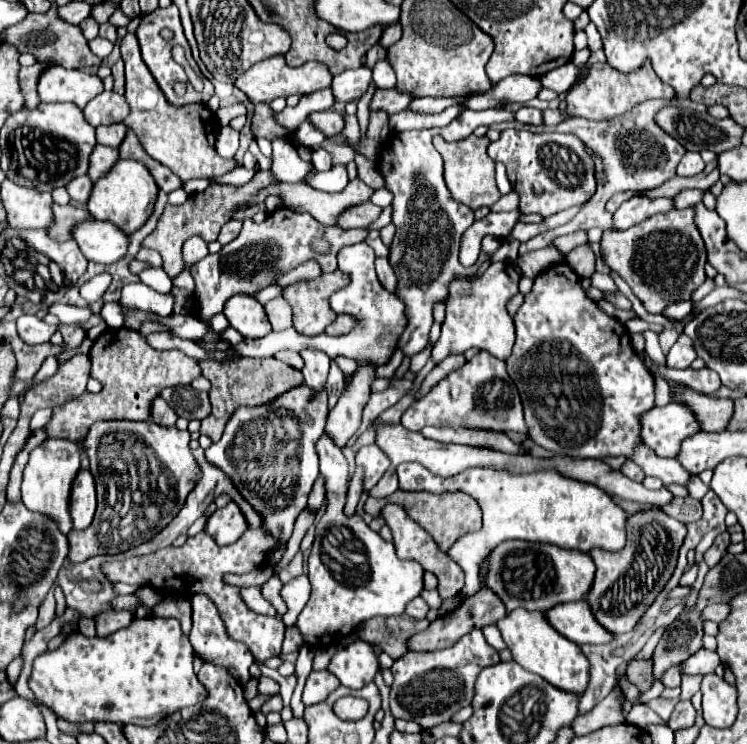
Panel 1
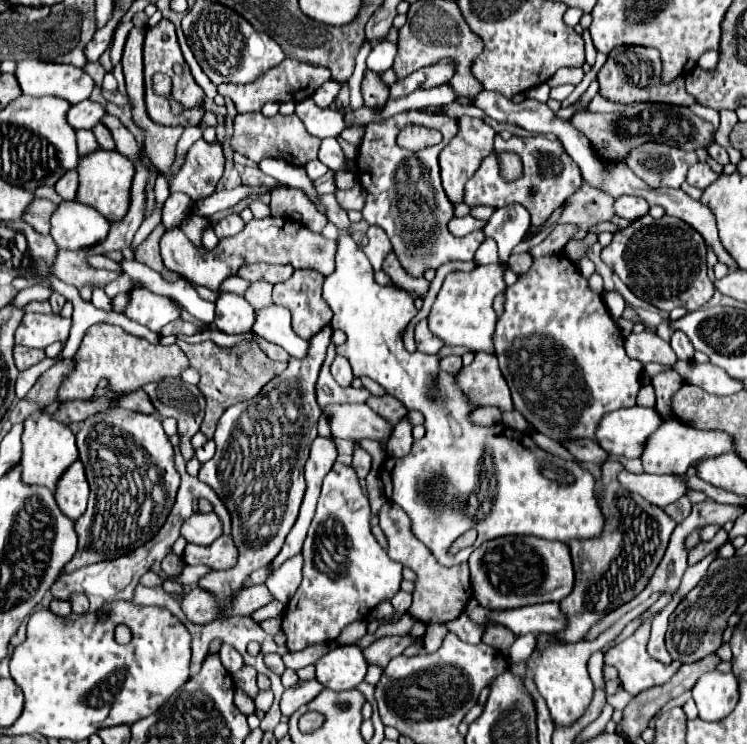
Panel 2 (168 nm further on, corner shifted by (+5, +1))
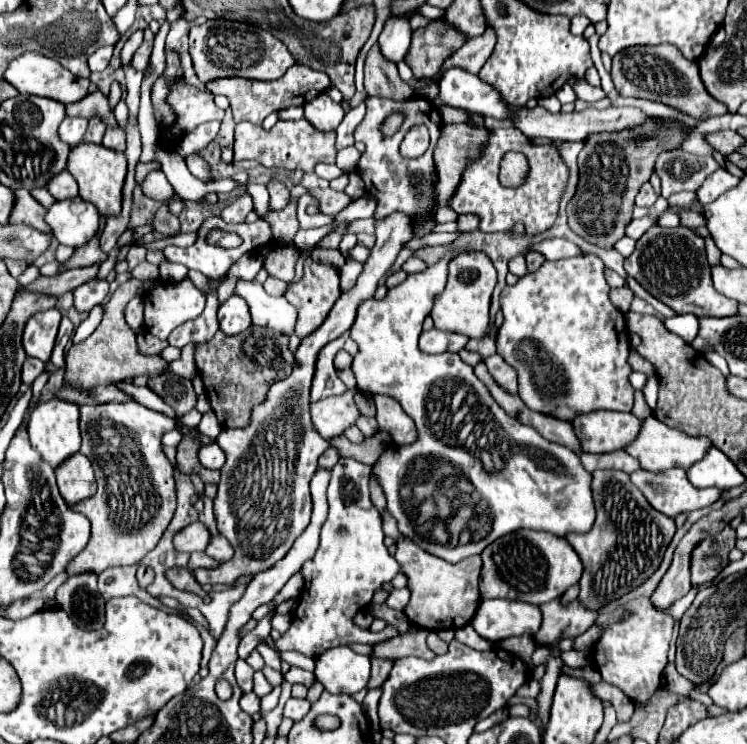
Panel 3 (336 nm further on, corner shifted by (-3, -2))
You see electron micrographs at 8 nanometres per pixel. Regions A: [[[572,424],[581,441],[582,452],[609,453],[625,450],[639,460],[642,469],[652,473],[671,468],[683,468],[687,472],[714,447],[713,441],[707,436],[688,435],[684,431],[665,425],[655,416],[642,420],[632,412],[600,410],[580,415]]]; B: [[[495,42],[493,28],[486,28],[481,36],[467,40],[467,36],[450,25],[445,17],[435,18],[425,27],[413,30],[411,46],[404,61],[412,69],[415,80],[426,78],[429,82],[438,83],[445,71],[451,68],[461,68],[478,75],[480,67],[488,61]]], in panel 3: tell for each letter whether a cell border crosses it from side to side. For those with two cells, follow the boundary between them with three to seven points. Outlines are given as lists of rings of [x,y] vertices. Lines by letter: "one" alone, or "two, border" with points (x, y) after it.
A: two, border (644, 420), (635, 439), (624, 449)
B: two, border (466, 39), (462, 45), (440, 64), (435, 74), (426, 78)

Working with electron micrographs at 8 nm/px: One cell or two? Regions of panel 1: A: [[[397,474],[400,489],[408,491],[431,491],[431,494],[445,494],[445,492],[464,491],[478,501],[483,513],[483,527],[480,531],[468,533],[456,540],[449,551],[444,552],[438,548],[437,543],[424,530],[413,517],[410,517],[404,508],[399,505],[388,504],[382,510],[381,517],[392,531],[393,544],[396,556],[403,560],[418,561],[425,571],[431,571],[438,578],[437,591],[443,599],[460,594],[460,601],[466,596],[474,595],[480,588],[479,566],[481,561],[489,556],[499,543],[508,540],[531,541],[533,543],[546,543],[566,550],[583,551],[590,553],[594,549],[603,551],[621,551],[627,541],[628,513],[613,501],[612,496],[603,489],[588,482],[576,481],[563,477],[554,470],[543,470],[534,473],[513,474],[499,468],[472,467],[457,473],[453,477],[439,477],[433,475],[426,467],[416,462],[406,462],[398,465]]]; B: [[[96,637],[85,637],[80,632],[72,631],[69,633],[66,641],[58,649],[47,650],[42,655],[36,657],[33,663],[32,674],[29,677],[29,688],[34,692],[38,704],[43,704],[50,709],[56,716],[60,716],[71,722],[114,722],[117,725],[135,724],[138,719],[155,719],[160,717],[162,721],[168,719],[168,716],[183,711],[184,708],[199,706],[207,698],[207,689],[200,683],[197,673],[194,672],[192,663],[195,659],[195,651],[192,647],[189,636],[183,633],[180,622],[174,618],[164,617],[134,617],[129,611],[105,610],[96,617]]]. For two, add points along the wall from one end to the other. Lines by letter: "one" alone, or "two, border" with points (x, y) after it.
A: two, border (447, 552), (464, 574), (464, 583), (460, 589), (460, 594)
B: two, border (133, 616), (124, 628), (120, 628), (107, 636), (96, 637)

